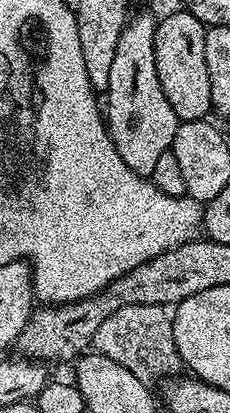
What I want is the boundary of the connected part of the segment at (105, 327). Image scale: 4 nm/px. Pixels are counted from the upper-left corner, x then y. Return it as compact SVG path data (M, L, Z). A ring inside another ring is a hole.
M127 305L111 313L111 317L107 317L103 325L99 325L93 338L92 350L115 361L115 365L123 365L123 369L135 373L135 377L139 377L147 385L176 376L180 372L177 370L182 370L183 367L181 354L175 345L170 312L165 307L155 305Z

